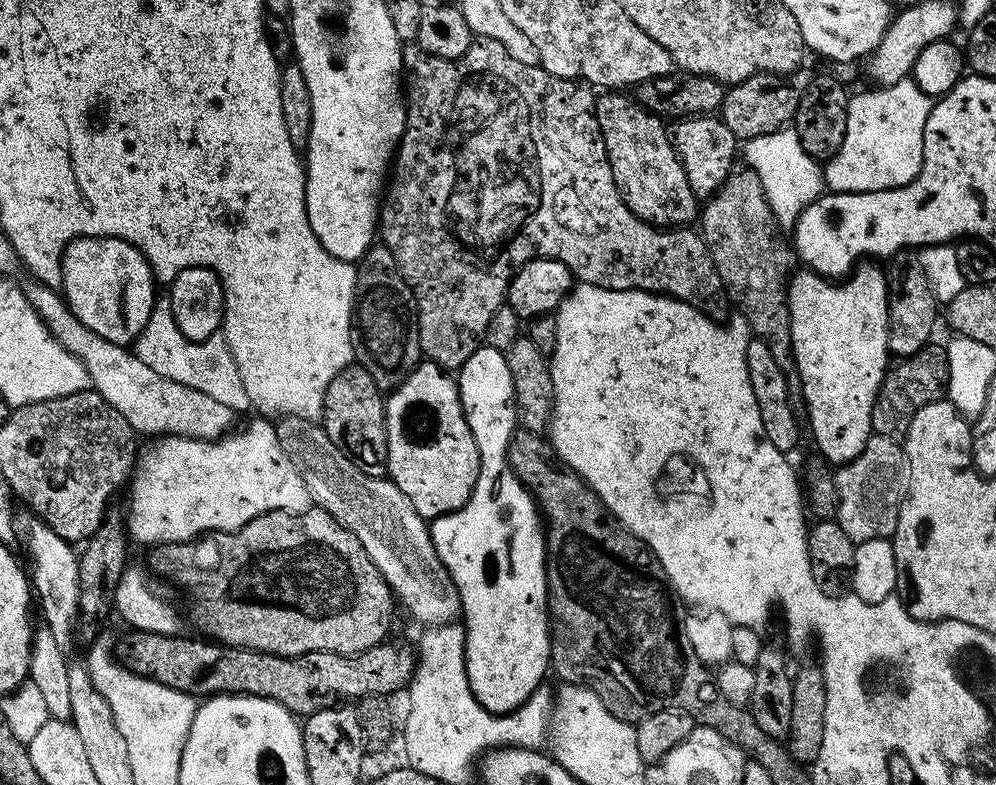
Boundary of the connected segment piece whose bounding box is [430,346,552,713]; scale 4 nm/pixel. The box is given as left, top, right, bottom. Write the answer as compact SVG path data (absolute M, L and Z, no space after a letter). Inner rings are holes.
M481 346L466 358L466 362L458 370L458 383L460 385L460 401L462 410L466 414L466 422L470 426L470 434L474 434L474 442L478 442L478 454L480 455L480 473L478 482L474 486L472 496L458 510L447 512L445 516L437 516L431 521L430 531L434 550L438 552L438 558L442 558L442 566L454 578L454 586L460 595L460 611L462 613L462 663L469 678L470 690L473 696L487 711L492 713L508 713L514 711L530 699L536 688L545 683L544 675L549 675L550 661L552 658L552 637L550 635L550 621L548 619L548 569L546 567L546 532L542 527L542 513L536 506L536 501L528 492L528 488L514 474L514 470L508 464L508 447L512 437L518 428L516 415L516 395L514 394L514 382L510 382L510 366L506 366L506 358L503 352L497 348Z

